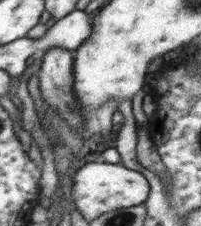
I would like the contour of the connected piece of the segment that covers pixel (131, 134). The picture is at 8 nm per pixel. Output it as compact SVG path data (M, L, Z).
M130 100L120 102L119 111L125 117L122 128L116 138L115 149L120 153L122 164L130 167L130 170L141 170L141 164L137 157L137 121L133 117L133 104Z

